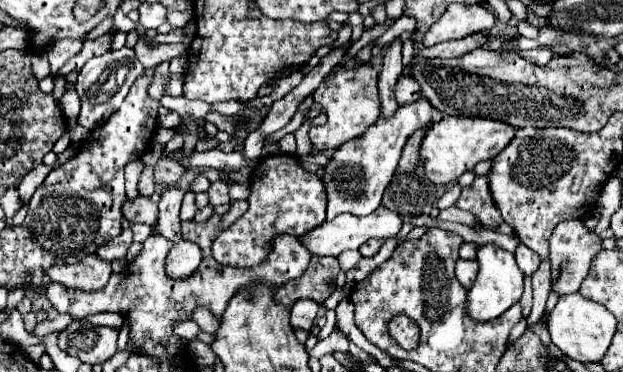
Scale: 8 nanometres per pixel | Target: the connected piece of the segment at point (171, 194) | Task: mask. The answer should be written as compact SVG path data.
M169 187L159 201L159 219L153 225L155 233L177 243L181 239L181 219L179 219L179 207L183 201L183 191Z

